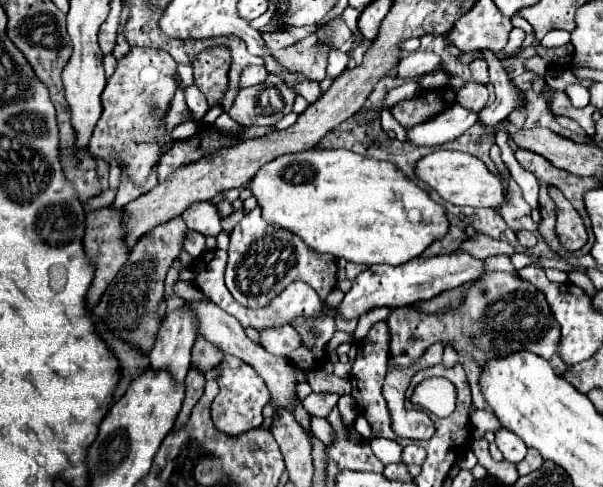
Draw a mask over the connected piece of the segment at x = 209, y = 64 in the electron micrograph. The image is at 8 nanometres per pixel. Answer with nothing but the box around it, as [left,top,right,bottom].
[193,45,231,109]

